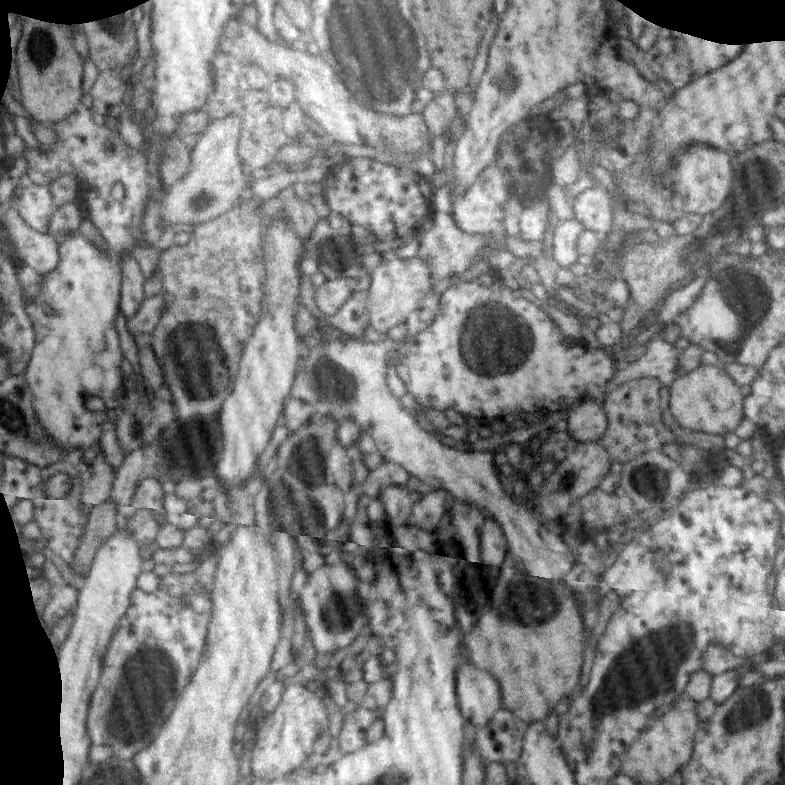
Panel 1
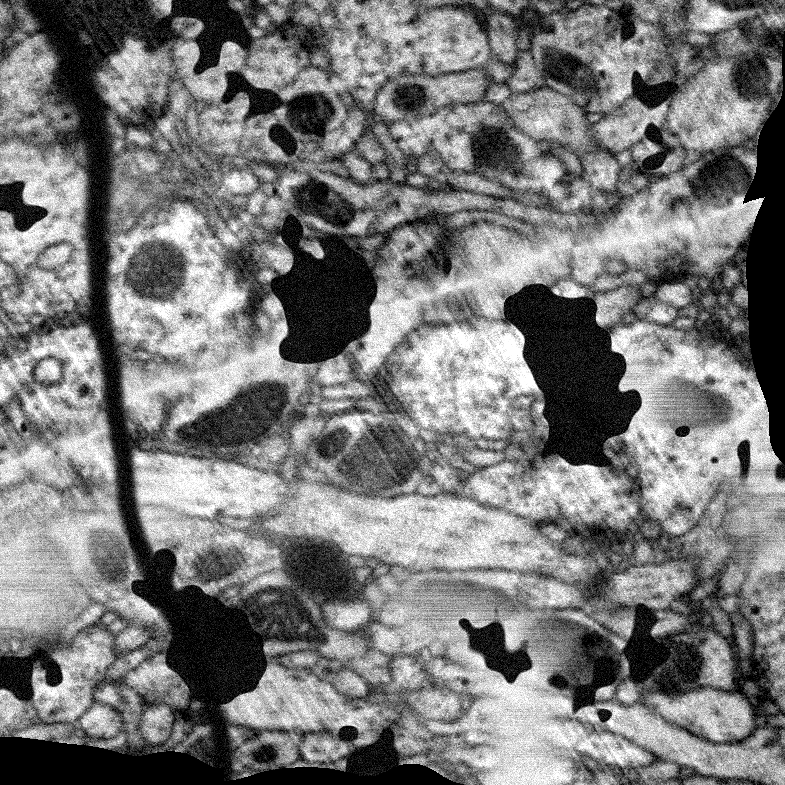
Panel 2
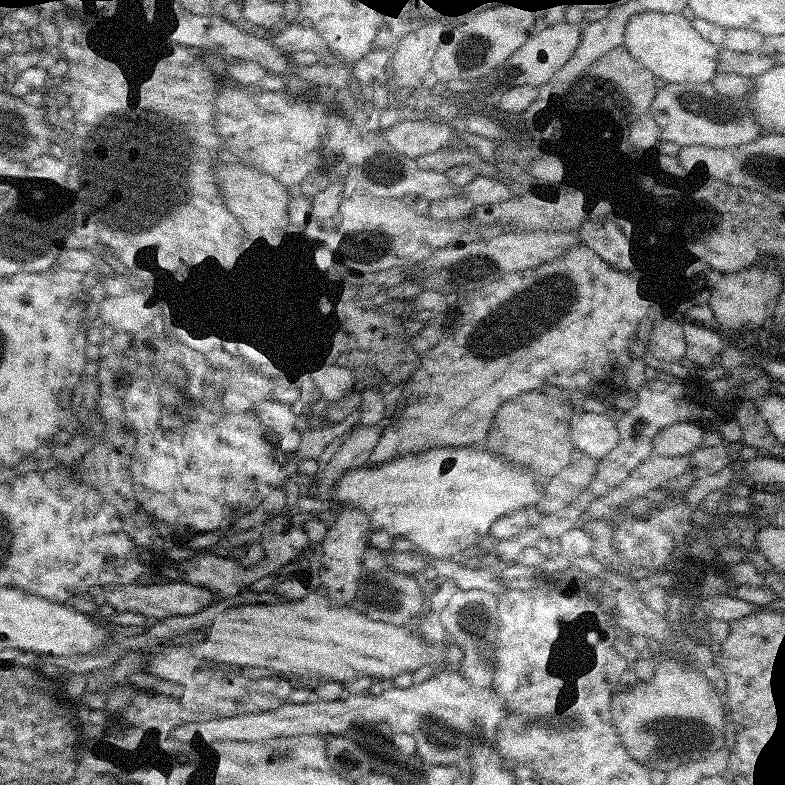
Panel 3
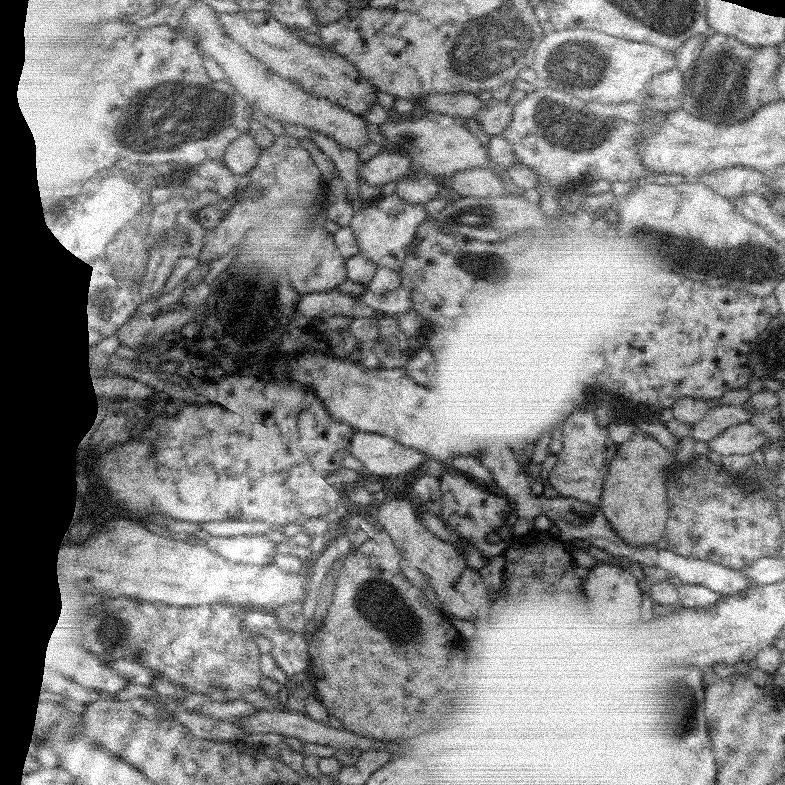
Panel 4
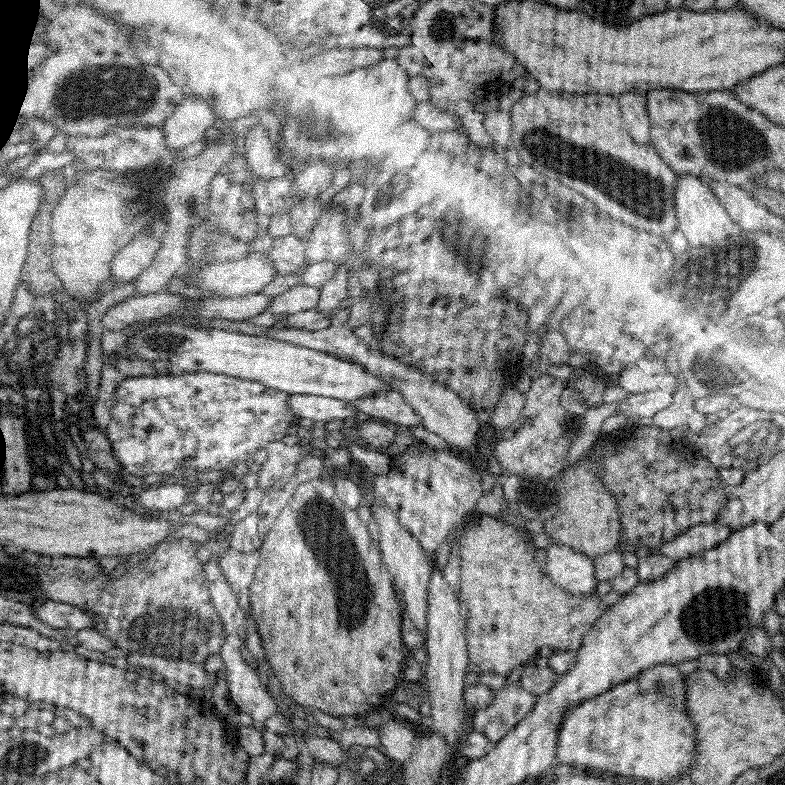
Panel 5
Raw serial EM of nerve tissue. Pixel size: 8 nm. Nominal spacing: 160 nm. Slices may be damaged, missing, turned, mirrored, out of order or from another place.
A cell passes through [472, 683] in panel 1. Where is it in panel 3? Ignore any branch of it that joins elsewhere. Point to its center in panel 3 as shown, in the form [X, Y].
[595, 434]

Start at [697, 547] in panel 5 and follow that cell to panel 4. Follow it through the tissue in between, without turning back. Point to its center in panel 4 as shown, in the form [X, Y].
[765, 571]

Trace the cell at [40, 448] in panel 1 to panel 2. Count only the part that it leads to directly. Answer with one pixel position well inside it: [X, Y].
[269, 750]

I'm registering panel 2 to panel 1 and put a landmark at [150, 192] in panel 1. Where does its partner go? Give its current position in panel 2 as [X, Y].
[91, 596]

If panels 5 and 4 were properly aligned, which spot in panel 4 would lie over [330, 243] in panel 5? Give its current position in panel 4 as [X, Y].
[378, 252]

